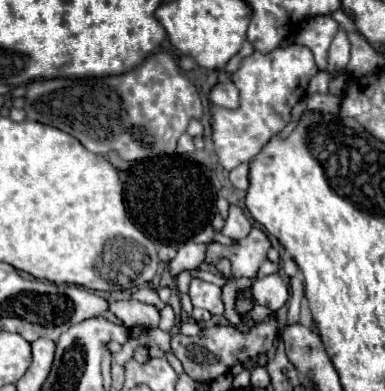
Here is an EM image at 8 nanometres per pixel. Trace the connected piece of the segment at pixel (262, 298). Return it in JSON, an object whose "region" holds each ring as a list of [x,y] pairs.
{"region":[[[274,273],[268,277],[256,279],[252,287],[252,295],[260,305],[266,305],[272,311],[278,311],[288,299],[288,285],[282,281],[278,273]]]}

